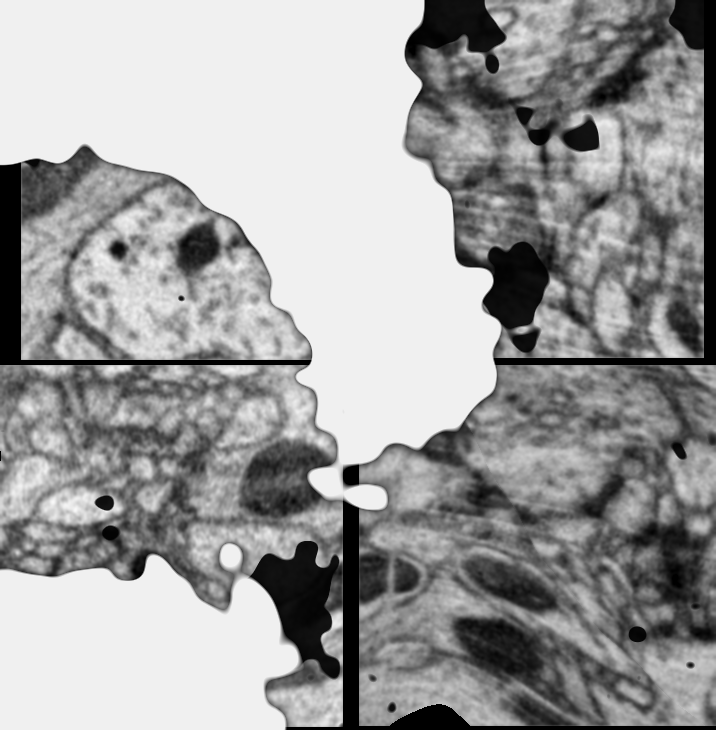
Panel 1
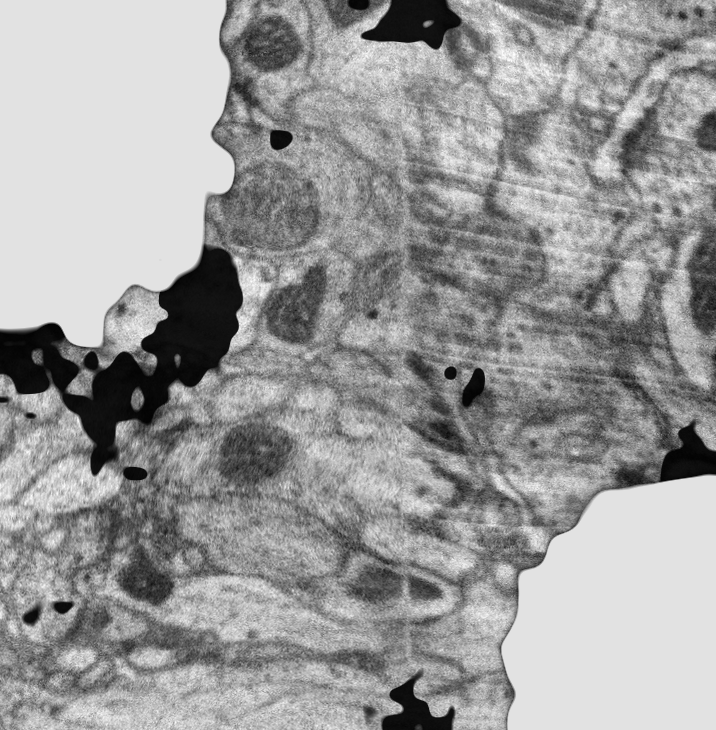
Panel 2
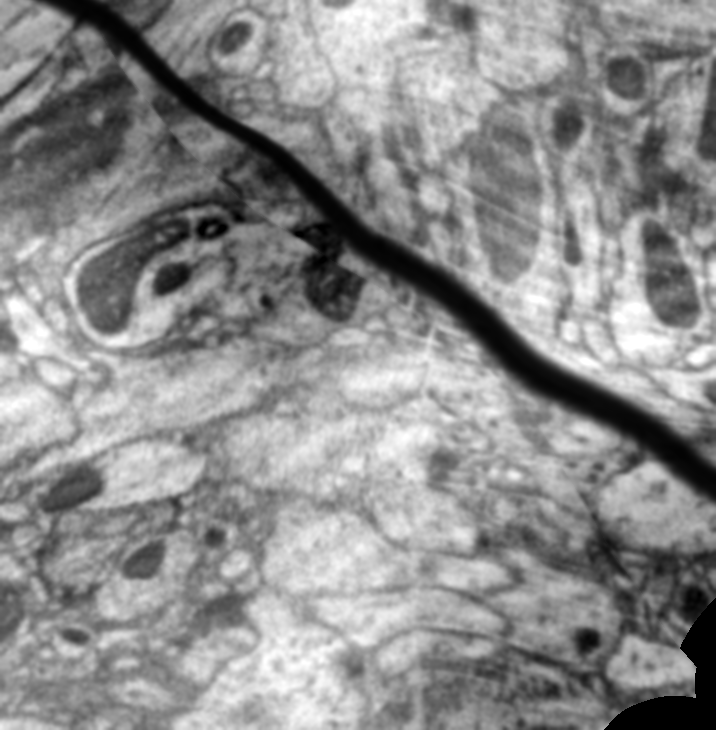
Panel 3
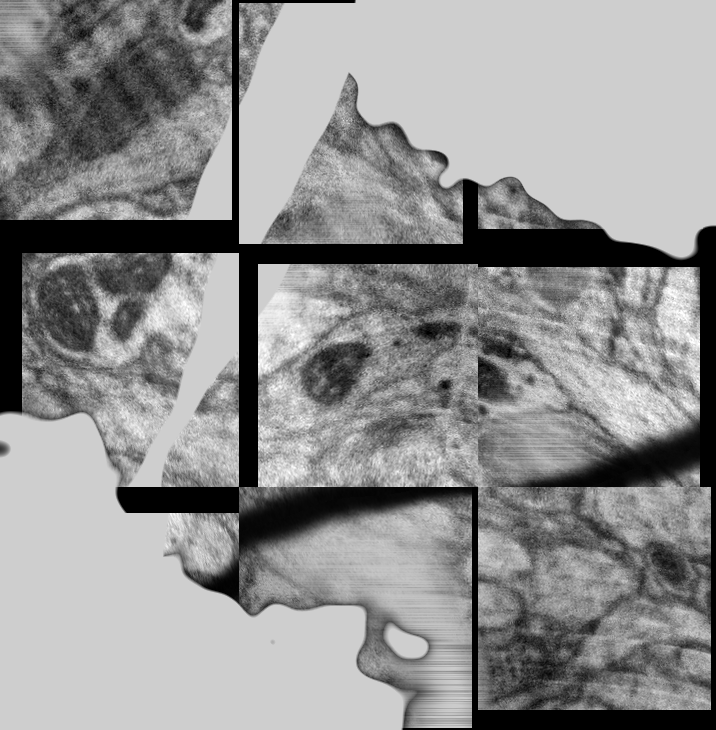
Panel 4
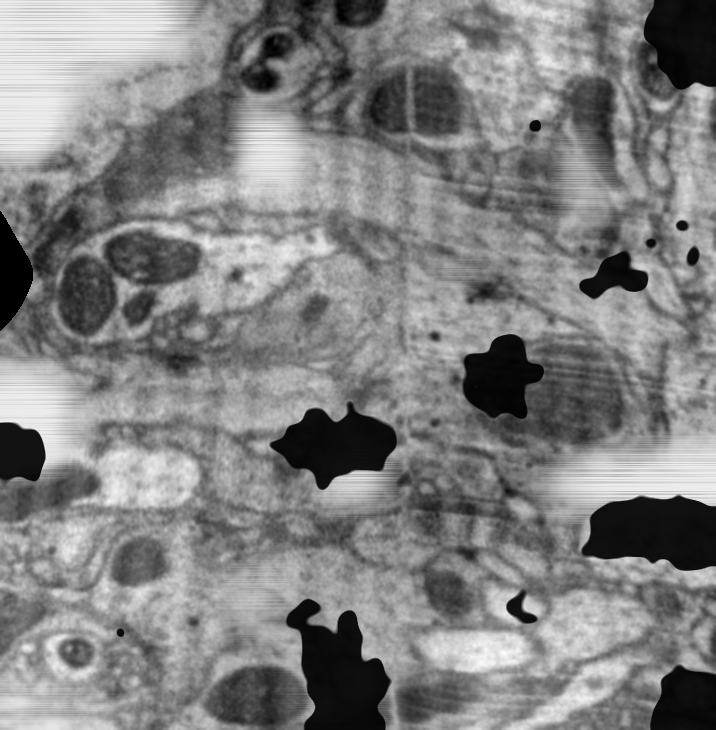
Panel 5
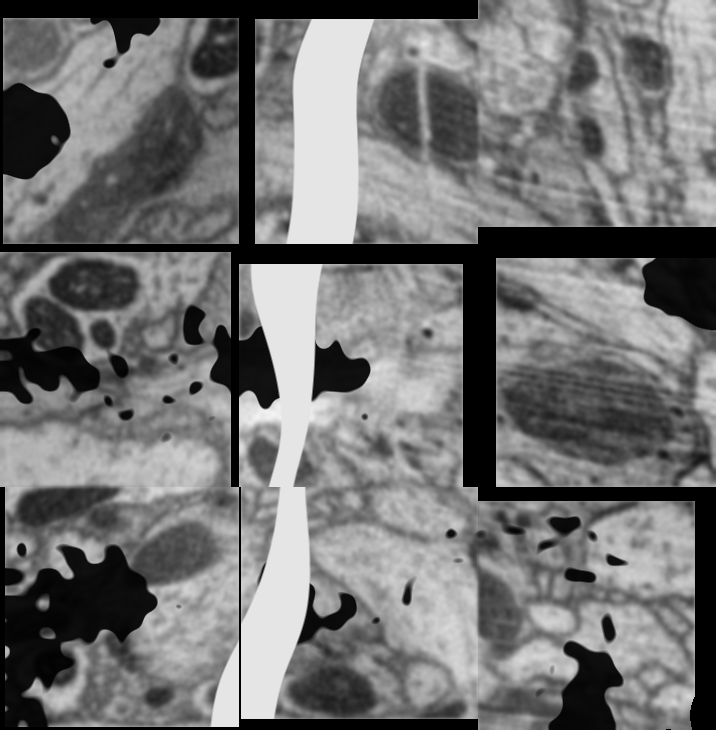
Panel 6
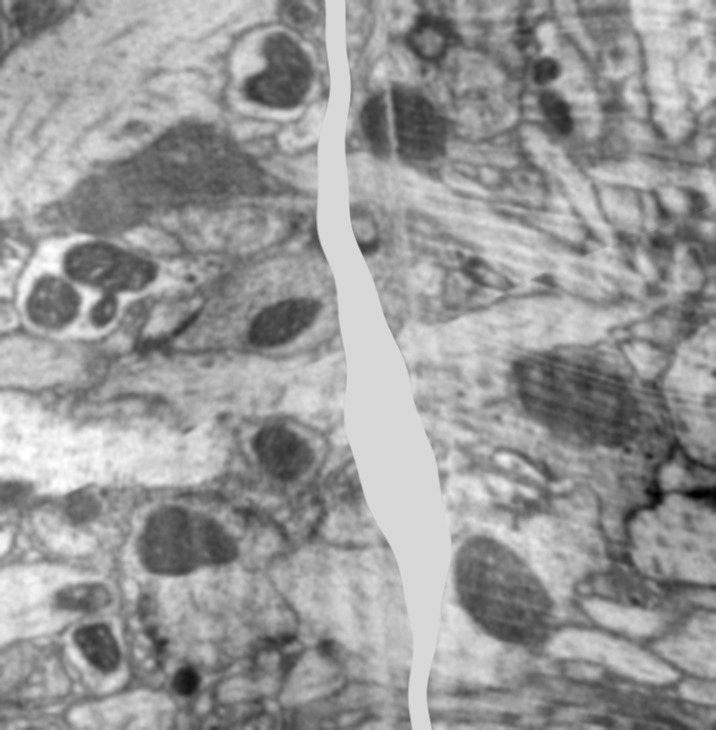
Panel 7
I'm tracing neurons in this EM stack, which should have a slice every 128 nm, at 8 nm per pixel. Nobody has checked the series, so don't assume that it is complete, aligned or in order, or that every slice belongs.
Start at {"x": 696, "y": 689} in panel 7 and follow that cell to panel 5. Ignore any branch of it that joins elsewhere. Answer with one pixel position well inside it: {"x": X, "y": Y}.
{"x": 650, "y": 681}

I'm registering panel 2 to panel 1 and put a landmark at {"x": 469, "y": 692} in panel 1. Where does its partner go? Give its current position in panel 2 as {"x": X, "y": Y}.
{"x": 496, "y": 713}

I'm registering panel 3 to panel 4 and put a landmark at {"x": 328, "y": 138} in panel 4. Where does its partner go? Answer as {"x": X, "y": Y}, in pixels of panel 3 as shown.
{"x": 290, "y": 108}

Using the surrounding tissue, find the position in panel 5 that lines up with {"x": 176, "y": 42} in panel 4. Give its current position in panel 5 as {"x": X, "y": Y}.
{"x": 230, "y": 89}

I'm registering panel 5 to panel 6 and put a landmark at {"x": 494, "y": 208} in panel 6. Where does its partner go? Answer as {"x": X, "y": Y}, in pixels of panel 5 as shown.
{"x": 491, "y": 222}

